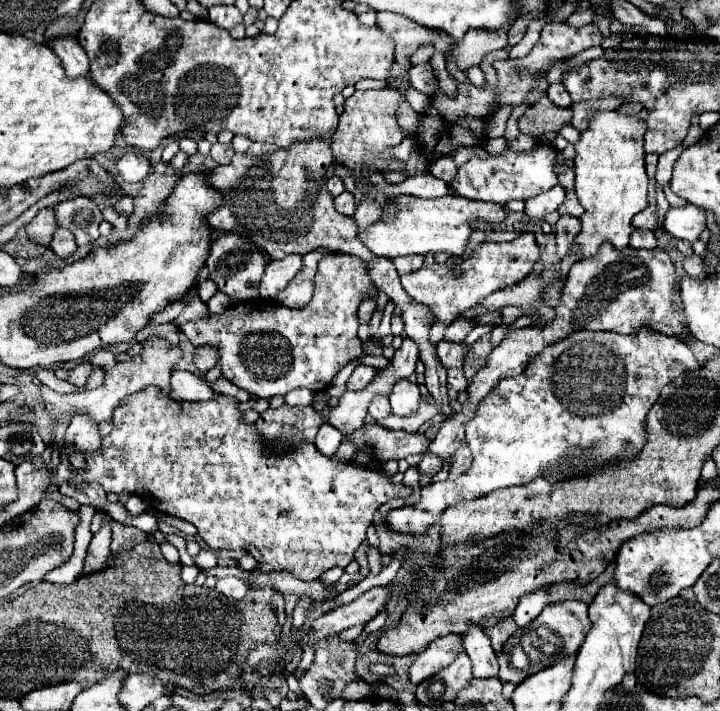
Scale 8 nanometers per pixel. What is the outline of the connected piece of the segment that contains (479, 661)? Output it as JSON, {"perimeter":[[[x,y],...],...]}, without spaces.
{"perimeter":[[[472,625],[466,633],[462,633],[464,651],[472,661],[474,677],[496,677],[498,675],[498,659],[490,645],[490,637],[478,625]]]}

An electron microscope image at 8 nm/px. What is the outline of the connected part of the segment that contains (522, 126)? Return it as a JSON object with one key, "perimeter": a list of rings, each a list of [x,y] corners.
{"perimeter":[[[542,95],[528,111],[518,119],[518,129],[526,135],[538,137],[542,133],[556,133],[564,125],[570,125],[572,109],[554,105],[548,95]]]}

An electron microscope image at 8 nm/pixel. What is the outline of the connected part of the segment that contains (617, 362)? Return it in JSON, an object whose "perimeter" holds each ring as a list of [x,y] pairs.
{"perimeter":[[[640,329],[638,333],[630,333],[630,335],[620,335],[620,333],[612,333],[612,331],[574,331],[570,333],[568,337],[544,347],[538,355],[534,355],[526,369],[516,375],[516,377],[508,377],[508,379],[502,379],[498,389],[494,389],[494,393],[490,393],[490,397],[486,397],[486,401],[482,401],[482,405],[478,405],[478,411],[476,415],[466,423],[466,429],[468,429],[468,445],[470,445],[470,451],[472,451],[472,467],[462,473],[458,479],[454,481],[438,481],[438,483],[428,483],[426,487],[422,487],[422,495],[418,499],[416,505],[408,505],[408,507],[402,507],[402,509],[396,509],[392,511],[386,521],[388,525],[394,529],[394,531],[408,531],[408,533],[422,533],[428,525],[434,525],[438,515],[448,509],[450,505],[454,505],[456,501],[462,501],[462,499],[474,499],[474,497],[480,497],[484,493],[490,493],[494,489],[502,489],[502,487],[512,487],[512,485],[524,485],[524,483],[530,483],[534,477],[550,477],[552,481],[558,481],[558,477],[578,477],[578,475],[590,475],[594,473],[598,467],[604,467],[608,463],[614,463],[616,457],[618,459],[630,459],[638,449],[642,449],[644,445],[644,421],[646,421],[646,413],[650,411],[650,407],[656,403],[658,395],[660,395],[660,389],[670,383],[674,377],[682,375],[684,371],[688,369],[698,369],[700,363],[694,359],[692,351],[684,345],[684,341],[680,341],[678,337],[668,337],[664,333],[658,333],[654,329]]]}

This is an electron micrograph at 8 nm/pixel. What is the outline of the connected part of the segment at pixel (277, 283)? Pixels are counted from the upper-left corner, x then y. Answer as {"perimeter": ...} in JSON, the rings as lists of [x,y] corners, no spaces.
{"perimeter":[[[286,257],[282,261],[270,261],[266,265],[266,273],[260,281],[260,297],[276,299],[276,295],[302,271],[302,257]]]}

